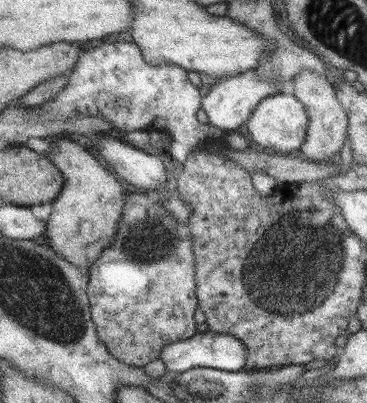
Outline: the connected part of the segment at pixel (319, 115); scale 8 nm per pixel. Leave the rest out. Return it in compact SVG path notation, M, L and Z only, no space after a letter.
M299 72L290 79L289 83L289 91L303 104L308 118L305 140L297 153L309 162L328 162L335 159L346 138L348 118L335 98L333 83L313 72Z

